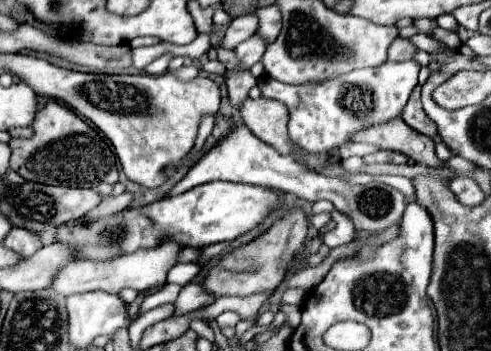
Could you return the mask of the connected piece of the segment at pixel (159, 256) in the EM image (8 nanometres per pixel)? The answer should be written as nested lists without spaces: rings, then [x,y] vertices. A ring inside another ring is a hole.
[[[165,240],[163,244],[159,244],[155,248],[139,248],[133,254],[123,254],[123,256],[117,256],[115,260],[105,260],[105,262],[77,260],[77,264],[67,264],[59,272],[57,280],[51,286],[53,286],[53,290],[61,292],[63,296],[91,292],[91,290],[105,290],[105,292],[119,294],[123,288],[133,288],[137,292],[143,292],[151,286],[165,284],[167,272],[177,264],[181,250],[183,250],[183,246],[179,242]]]

